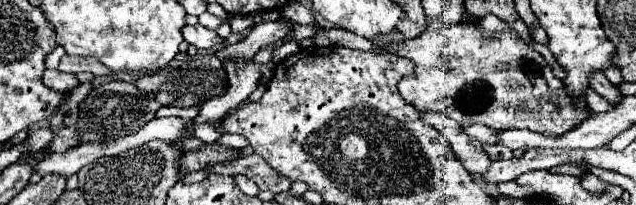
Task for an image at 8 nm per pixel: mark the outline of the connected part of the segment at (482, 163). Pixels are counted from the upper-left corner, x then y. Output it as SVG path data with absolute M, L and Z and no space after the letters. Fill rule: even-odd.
M419 110L419 116L421 116L421 120L429 122L429 124L435 126L435 128L439 128L439 130L447 136L449 144L453 146L455 156L463 162L463 166L465 166L469 172L473 172L473 174L483 174L483 172L489 170L491 160L489 160L487 152L485 152L483 148L471 146L469 136L459 130L459 124L457 124L455 120L443 116L443 114L437 114L437 112L427 112L427 110Z

